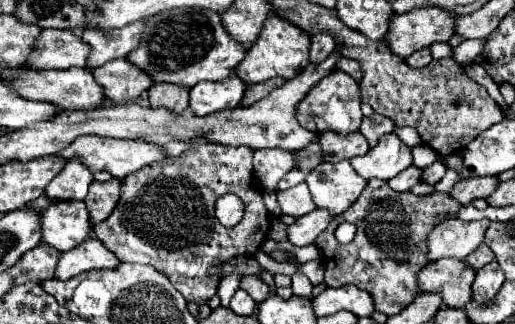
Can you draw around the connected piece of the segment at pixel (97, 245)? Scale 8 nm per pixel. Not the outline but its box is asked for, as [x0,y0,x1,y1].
[55,238,121,280]

